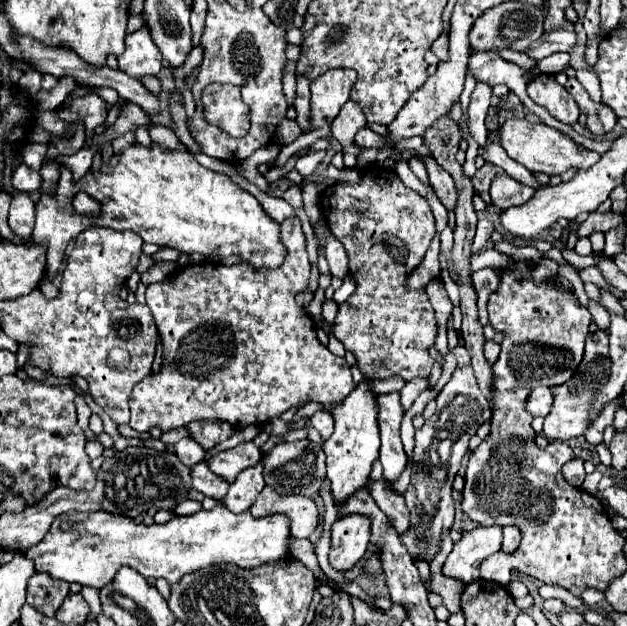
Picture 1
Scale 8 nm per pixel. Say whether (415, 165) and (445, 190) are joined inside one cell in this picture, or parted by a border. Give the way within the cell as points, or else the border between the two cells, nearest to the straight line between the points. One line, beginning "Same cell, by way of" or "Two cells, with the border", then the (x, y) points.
Two cells, with the border (414, 158), (423, 161), (430, 179), (431, 186)

